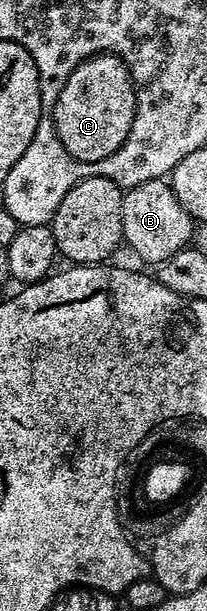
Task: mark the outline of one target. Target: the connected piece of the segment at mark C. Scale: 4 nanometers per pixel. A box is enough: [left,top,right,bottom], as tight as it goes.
[52,54,138,164]

